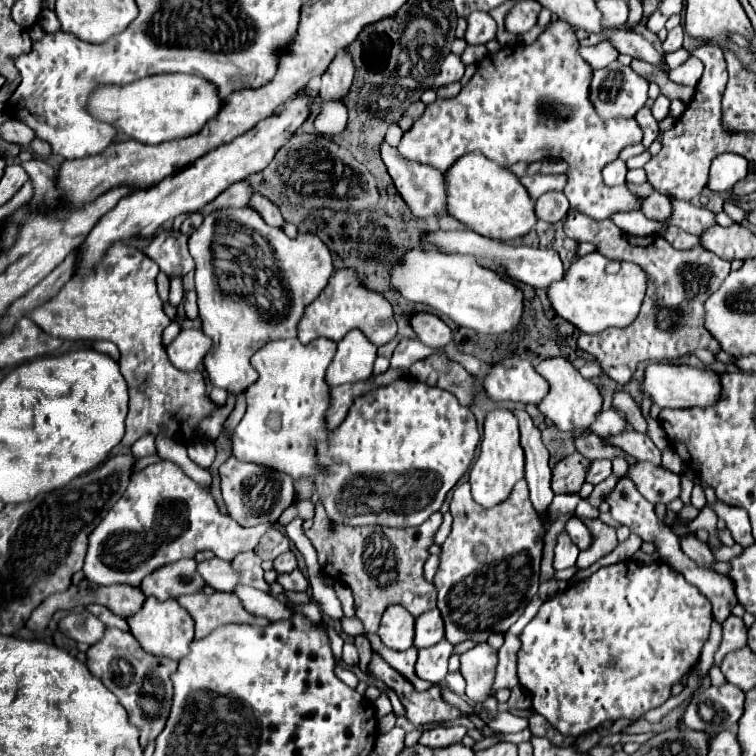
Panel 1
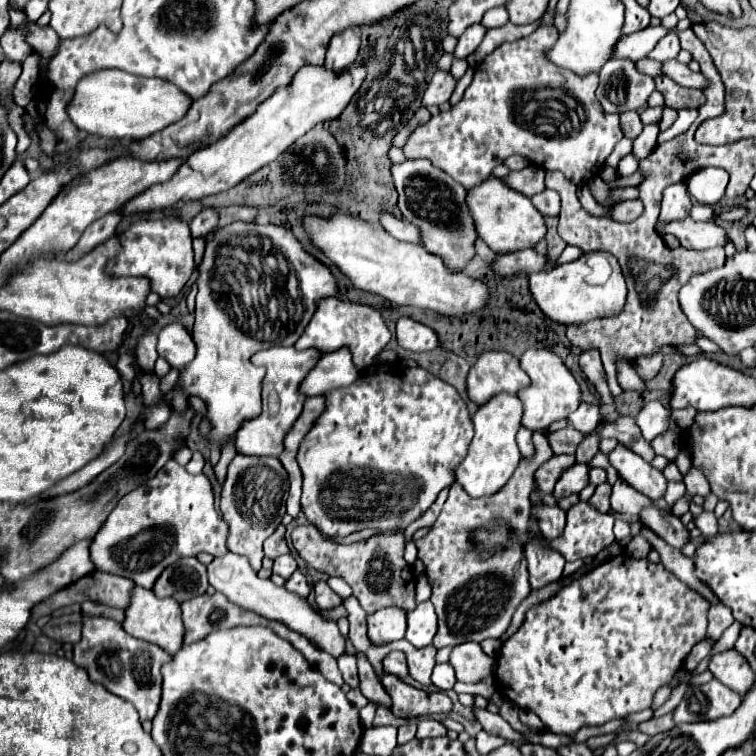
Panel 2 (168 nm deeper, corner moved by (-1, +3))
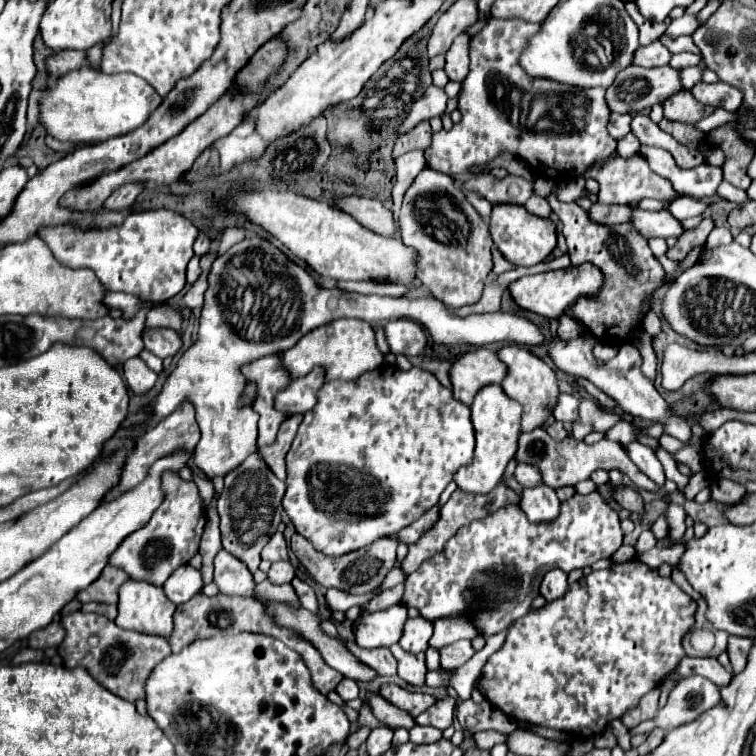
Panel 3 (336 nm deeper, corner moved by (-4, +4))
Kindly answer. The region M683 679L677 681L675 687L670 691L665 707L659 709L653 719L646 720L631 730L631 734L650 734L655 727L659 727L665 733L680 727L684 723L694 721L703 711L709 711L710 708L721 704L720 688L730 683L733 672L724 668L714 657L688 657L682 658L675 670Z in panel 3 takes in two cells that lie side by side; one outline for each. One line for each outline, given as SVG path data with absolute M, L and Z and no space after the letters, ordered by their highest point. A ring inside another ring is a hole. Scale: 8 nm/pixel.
M688 657L682 658L675 670L679 676L699 676L706 678L718 688L730 683L733 672L724 668L714 657Z
M683 677L670 691L665 707L659 709L653 719L646 720L631 730L631 734L650 734L655 727L665 733L694 721L703 711L721 704L720 688L706 678Z

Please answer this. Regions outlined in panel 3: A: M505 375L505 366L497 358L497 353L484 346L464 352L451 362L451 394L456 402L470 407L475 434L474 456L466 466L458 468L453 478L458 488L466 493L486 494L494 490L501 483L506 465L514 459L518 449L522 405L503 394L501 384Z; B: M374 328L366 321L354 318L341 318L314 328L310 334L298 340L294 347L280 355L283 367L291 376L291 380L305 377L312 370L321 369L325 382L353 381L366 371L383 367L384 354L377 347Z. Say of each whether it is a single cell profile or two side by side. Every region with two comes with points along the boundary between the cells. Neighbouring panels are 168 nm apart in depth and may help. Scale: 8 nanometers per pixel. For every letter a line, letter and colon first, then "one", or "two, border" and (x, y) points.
A: two, border (500, 384), (491, 383), (482, 386), (474, 394), (469, 405)
B: one

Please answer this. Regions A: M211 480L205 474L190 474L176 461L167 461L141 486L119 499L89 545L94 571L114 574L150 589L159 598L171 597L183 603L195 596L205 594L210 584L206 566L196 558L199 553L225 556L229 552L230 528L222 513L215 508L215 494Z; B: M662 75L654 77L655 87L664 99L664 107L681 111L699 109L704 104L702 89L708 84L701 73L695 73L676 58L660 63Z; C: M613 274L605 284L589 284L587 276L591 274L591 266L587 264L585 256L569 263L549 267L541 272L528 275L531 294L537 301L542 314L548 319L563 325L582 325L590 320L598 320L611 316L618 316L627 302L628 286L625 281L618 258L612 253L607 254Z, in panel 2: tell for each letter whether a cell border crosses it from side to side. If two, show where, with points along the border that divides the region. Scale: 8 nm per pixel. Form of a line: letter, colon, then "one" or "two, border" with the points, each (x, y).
A: two, border (195, 557), (186, 556), (175, 560), (154, 580), (150, 589)
B: two, border (662, 75), (667, 75), (686, 87), (697, 87), (701, 90)
C: one

